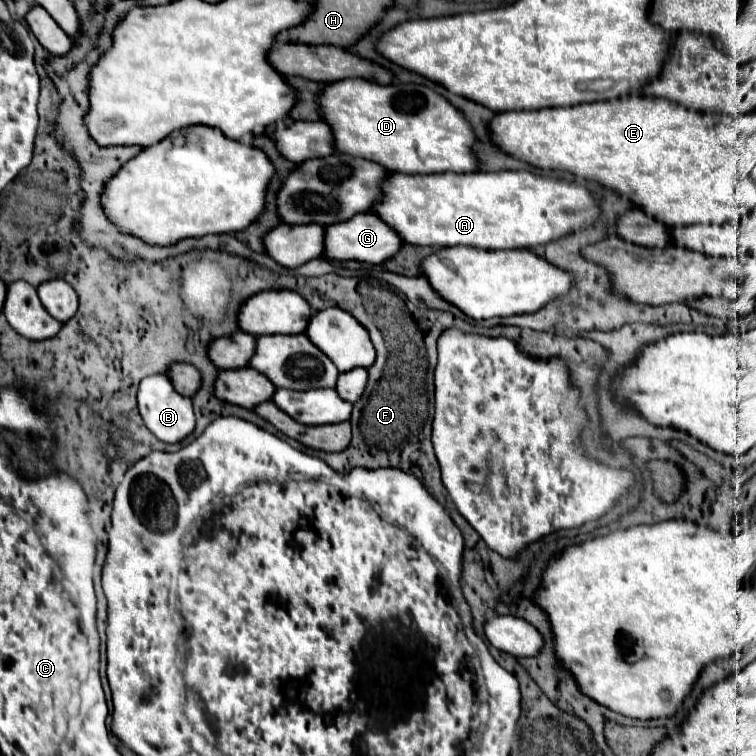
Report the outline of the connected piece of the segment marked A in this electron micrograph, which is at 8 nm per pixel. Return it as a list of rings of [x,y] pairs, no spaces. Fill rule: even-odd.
[[[528,170],[502,172],[470,172],[470,174],[390,174],[382,182],[382,196],[370,208],[410,246],[476,246],[482,250],[512,250],[534,248],[562,238],[582,226],[588,226],[598,216],[598,200],[580,184],[538,176]]]

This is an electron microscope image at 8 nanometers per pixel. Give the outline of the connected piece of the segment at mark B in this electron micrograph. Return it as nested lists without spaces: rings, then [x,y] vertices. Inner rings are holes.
[[[154,374],[154,376],[148,376],[140,382],[140,388],[138,388],[138,410],[140,410],[140,416],[146,424],[146,428],[162,442],[166,444],[174,444],[174,442],[180,442],[184,440],[186,436],[190,436],[194,432],[194,424],[196,424],[196,418],[194,418],[194,412],[192,412],[192,402],[190,398],[186,396],[180,396],[172,382],[164,376],[164,374]]]

